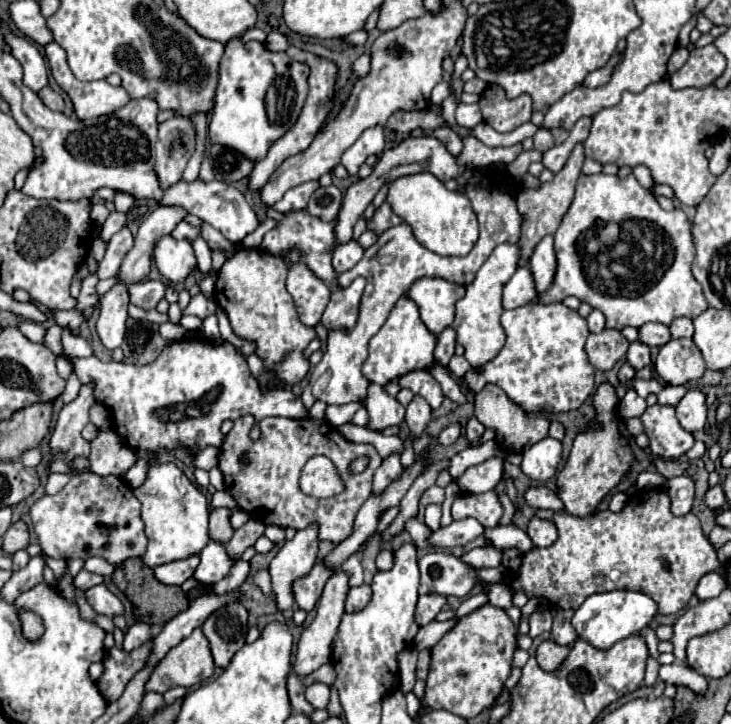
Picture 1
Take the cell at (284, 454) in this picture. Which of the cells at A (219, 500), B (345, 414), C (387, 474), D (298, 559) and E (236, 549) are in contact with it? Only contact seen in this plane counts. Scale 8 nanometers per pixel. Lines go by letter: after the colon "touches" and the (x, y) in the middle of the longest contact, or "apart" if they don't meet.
A: touches (232, 497)
B: touches (330, 422)
C: touches (373, 476)
D: touches (311, 525)
E: touches (258, 519)

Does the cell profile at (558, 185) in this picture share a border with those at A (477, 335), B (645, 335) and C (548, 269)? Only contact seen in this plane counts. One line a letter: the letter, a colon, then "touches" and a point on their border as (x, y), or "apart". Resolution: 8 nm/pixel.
A: touches (519, 254)
B: apart
C: touches (536, 246)

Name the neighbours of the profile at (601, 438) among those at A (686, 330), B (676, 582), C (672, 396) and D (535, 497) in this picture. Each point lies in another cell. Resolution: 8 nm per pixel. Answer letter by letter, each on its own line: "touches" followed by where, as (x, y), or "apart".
A: apart
B: touches (579, 515)
C: apart
D: touches (560, 499)

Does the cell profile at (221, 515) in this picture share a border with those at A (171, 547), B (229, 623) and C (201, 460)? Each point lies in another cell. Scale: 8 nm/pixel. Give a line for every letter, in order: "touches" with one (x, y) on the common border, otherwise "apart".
A: touches (208, 524)
B: apart
C: apart

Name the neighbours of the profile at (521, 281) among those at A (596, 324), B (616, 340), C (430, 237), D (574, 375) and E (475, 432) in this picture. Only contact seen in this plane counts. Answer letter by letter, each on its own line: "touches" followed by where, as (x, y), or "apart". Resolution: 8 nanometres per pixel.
A: apart
B: apart
C: apart
D: touches (520, 306)
E: apart

